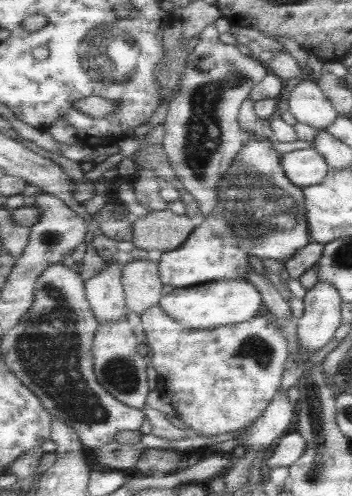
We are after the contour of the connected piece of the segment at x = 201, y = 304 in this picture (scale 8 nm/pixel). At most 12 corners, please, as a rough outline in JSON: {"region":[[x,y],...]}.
{"region":[[248,280],[175,289],[162,308],[187,328],[220,328],[264,309]]}

